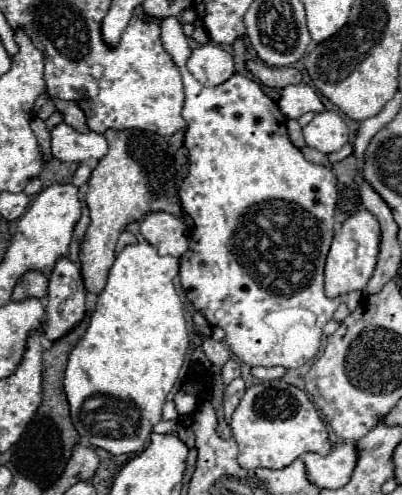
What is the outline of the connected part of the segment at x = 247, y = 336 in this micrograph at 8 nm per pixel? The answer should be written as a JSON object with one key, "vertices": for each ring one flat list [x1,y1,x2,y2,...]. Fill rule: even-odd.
{"vertices":[[165,18,161,20,161,40,163,48,173,56,175,64,181,70,183,84,185,84,185,104,183,104,183,118,187,120,187,132,185,132,185,146,189,150,189,174,183,180,179,188,179,200,183,206,183,212,195,222,195,230,189,242,189,250,181,256,181,268,179,268,179,278,181,286,187,292,187,298,193,302,193,306,207,318,211,326,221,326,225,330,225,342,229,344,231,352,245,364,249,366,283,366,283,368,299,368,307,364,321,348,321,338,323,338,323,326,333,318,333,312,339,306,341,298,329,300,323,292,323,266,325,258,333,240,333,226,335,226,335,204,337,204,337,180,331,172,329,166,313,164,305,160,305,156,295,148,287,136,285,122,287,118,281,114,279,106,255,84,251,78,243,74,233,74,225,84,207,88,201,86,191,72,187,70,185,62,191,56,191,48,187,42,187,36,183,34,181,24,177,18]]}

